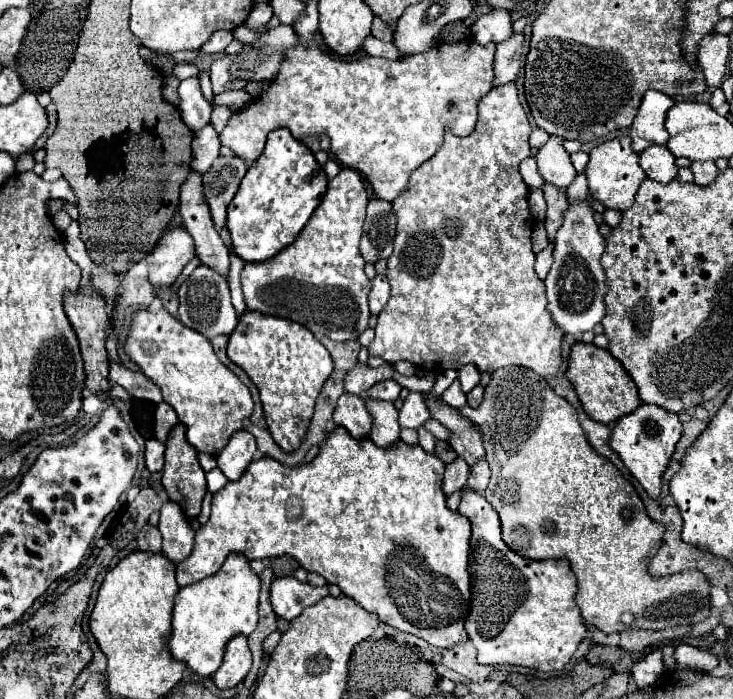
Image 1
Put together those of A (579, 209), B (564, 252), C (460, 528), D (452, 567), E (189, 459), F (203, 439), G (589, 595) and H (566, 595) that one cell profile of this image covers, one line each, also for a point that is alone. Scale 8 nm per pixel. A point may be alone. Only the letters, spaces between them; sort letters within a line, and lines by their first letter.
A B
C D
E
F
G
H

